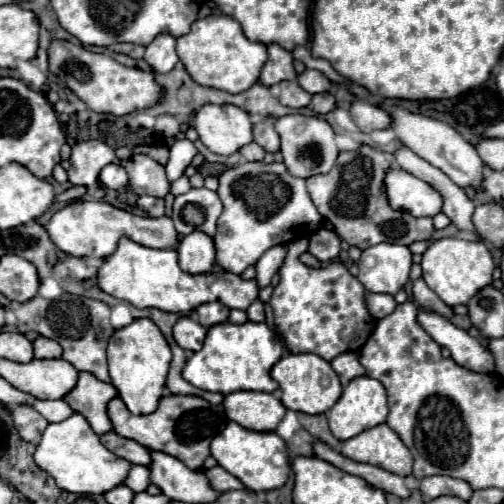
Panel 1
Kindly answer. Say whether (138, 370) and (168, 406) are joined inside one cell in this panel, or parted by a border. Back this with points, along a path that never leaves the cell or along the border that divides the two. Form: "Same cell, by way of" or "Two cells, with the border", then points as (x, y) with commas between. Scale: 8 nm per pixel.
Two cells, with the border (118, 395), (120, 395), (124, 404), (126, 404), (126, 408), (132, 414), (148, 415), (156, 410), (160, 398), (163, 398), (163, 395), (167, 393)

